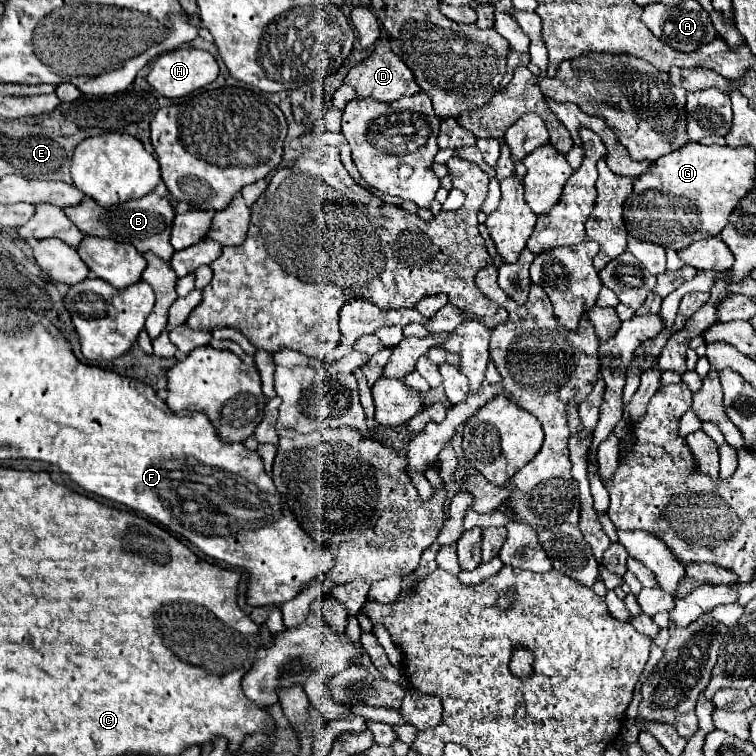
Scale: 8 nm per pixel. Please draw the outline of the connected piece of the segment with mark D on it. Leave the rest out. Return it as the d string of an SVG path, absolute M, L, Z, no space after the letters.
M386 37L376 43L376 49L374 49L372 57L368 57L366 61L362 61L360 65L354 65L348 71L344 83L350 85L350 87L354 87L358 97L372 97L376 101L396 101L396 99L404 97L404 95L416 95L416 93L420 93L420 87L416 85L412 71L390 49Z

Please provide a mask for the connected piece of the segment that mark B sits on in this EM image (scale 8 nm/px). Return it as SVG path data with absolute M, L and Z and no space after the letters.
M148 193L140 199L132 199L114 207L100 207L96 201L90 197L82 199L82 203L72 205L72 207L62 207L68 219L84 233L84 235L94 235L94 237L106 237L122 243L134 245L140 253L154 251L162 259L170 259L174 253L170 245L170 231L172 231L172 219L174 219L174 209L168 203L166 197L158 197L154 193Z

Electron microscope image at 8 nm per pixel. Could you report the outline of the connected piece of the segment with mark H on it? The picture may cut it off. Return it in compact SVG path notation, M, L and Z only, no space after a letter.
M174 49L174 51L168 51L168 53L162 53L158 55L154 61L152 61L152 71L148 73L146 81L150 83L150 87L154 87L160 95L164 97L170 97L170 99L176 99L176 97L184 97L200 87L206 87L208 83L212 83L214 79L218 77L218 65L216 65L216 59L208 53L208 51L202 51L202 49Z

